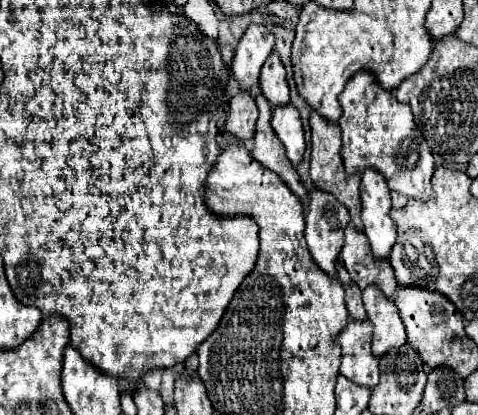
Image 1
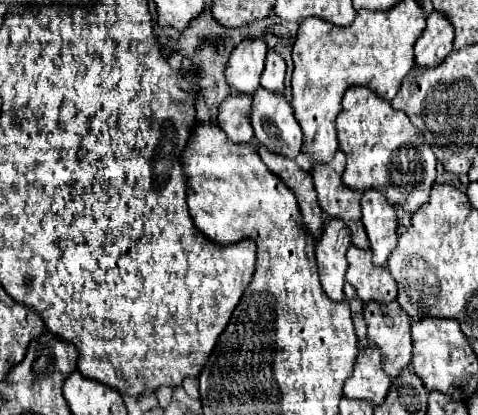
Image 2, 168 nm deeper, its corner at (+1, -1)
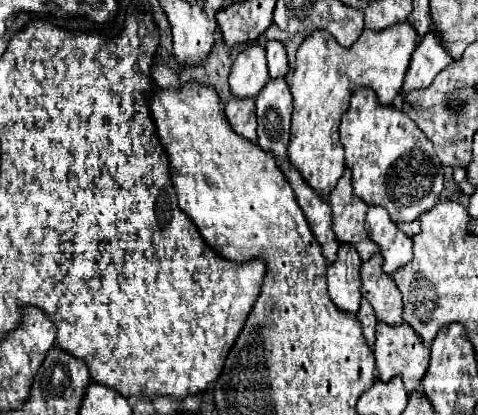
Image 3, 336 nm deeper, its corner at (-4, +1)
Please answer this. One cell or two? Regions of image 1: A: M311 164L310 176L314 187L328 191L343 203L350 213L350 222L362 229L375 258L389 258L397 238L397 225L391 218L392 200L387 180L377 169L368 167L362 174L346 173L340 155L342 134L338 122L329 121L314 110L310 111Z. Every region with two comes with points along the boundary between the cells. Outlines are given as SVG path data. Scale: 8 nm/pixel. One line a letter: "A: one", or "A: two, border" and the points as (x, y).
A: two, border (361, 174), (359, 197), (361, 204), (360, 219), (363, 229)

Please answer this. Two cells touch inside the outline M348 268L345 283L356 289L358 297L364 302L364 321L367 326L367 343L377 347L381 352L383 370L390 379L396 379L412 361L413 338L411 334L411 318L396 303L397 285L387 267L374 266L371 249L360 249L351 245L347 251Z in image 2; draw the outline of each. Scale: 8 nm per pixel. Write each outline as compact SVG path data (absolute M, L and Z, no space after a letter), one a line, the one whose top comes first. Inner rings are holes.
M351 245L347 260L345 283L356 289L363 304L378 302L379 305L389 305L396 301L396 282L387 267L374 266L371 249L364 250Z
M395 301L389 305L379 305L378 302L368 302L363 309L364 321L367 326L367 343L377 347L381 352L383 370L390 379L396 379L412 361L413 338L411 334L411 318Z

